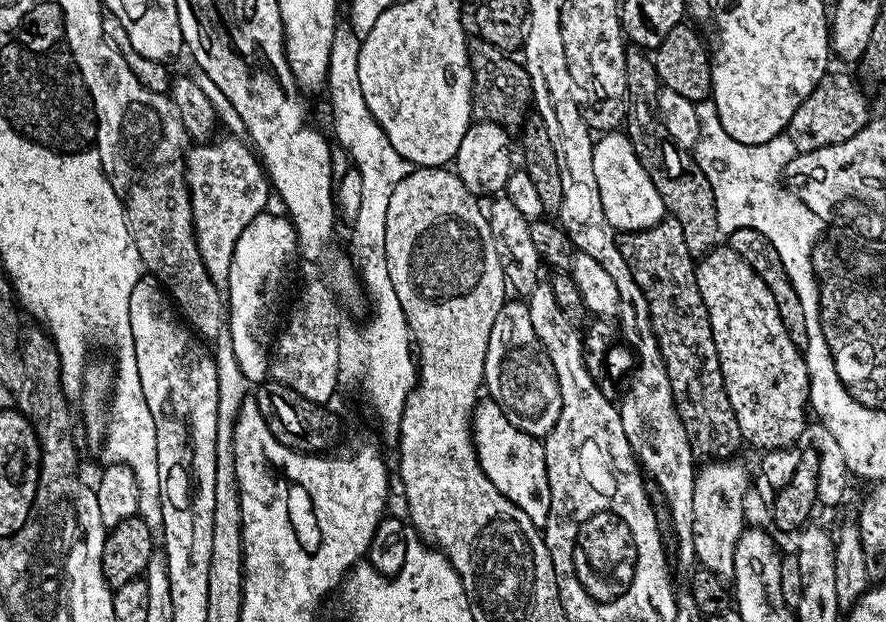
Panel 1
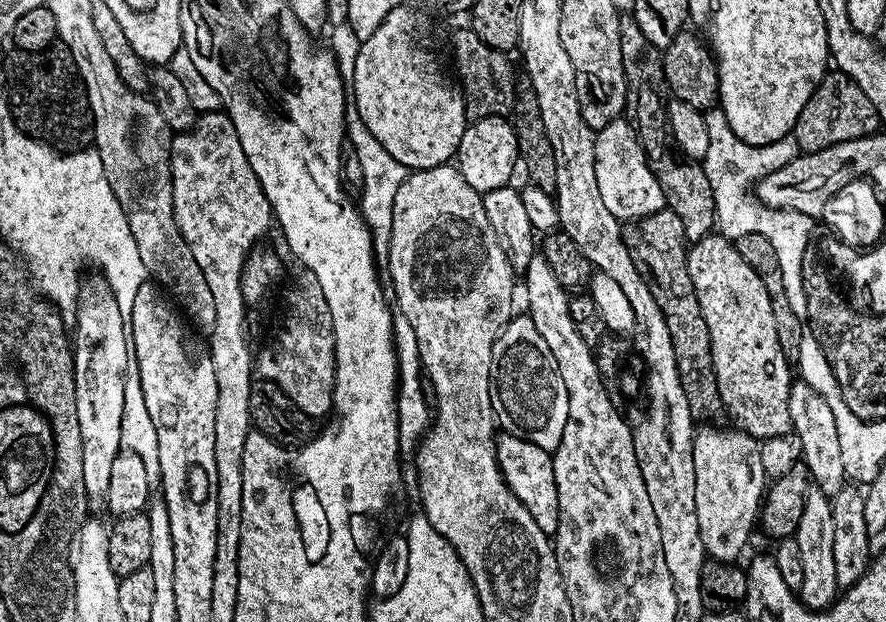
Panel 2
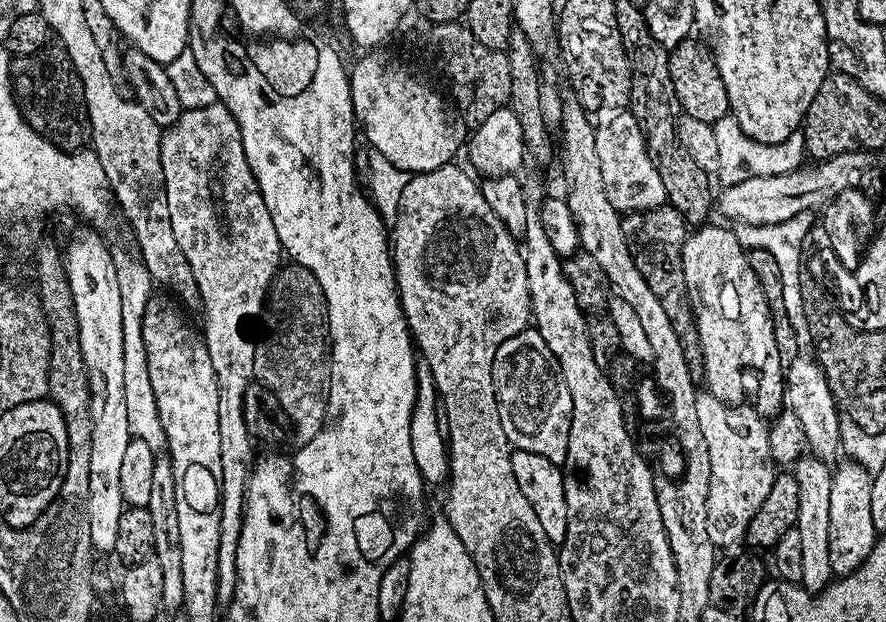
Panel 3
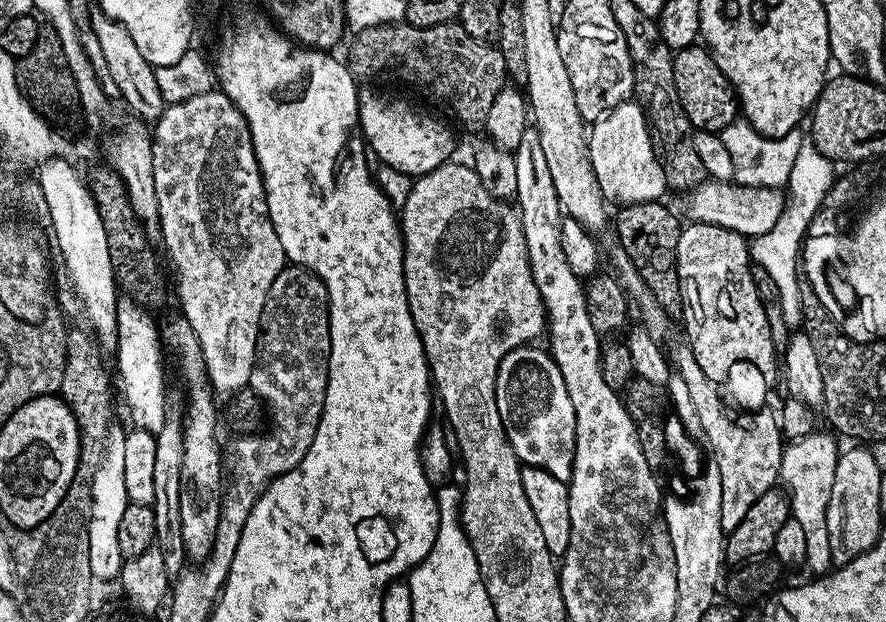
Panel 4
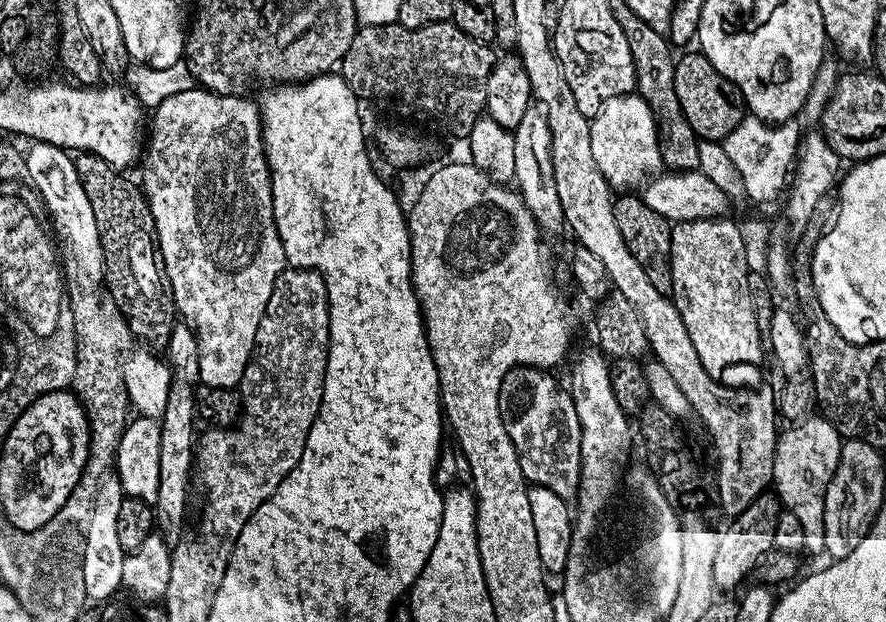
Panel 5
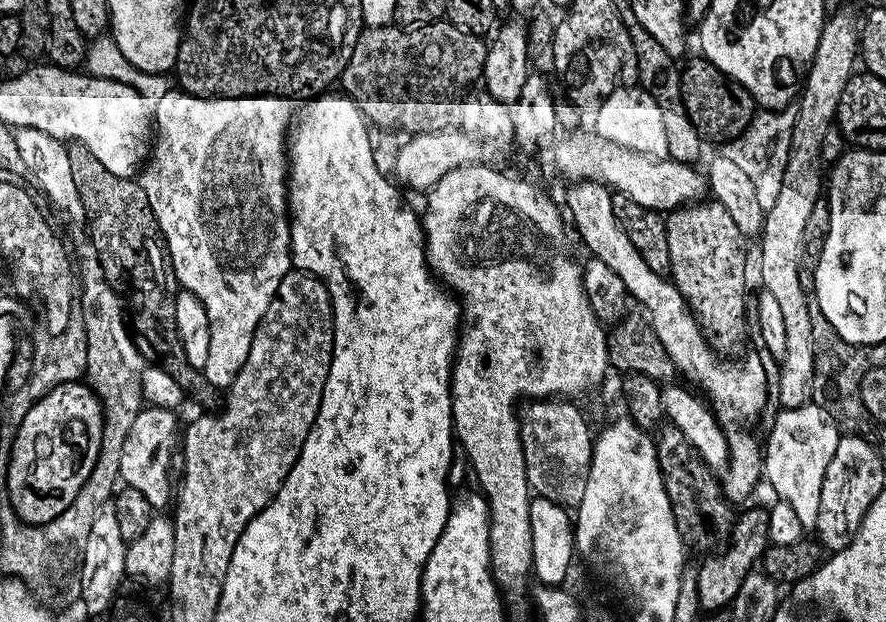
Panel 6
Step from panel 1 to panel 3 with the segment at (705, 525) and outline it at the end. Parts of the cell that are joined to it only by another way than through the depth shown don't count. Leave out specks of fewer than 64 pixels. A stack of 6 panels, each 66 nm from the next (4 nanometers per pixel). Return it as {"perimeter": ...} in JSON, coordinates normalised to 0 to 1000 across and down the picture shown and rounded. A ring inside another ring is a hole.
{"perimeter":[[[798,627],[787,635],[786,651],[792,704],[797,704],[797,730],[801,730],[801,768],[797,801],[801,871],[806,871],[809,883],[826,884],[834,868],[839,870],[843,863],[847,839],[851,826],[856,826],[856,814],[860,814],[865,794],[869,794],[869,781],[874,781],[874,768],[878,762],[878,748],[871,741],[869,730],[868,683],[852,661],[839,662],[835,656],[825,656],[825,648],[806,640]]]}

